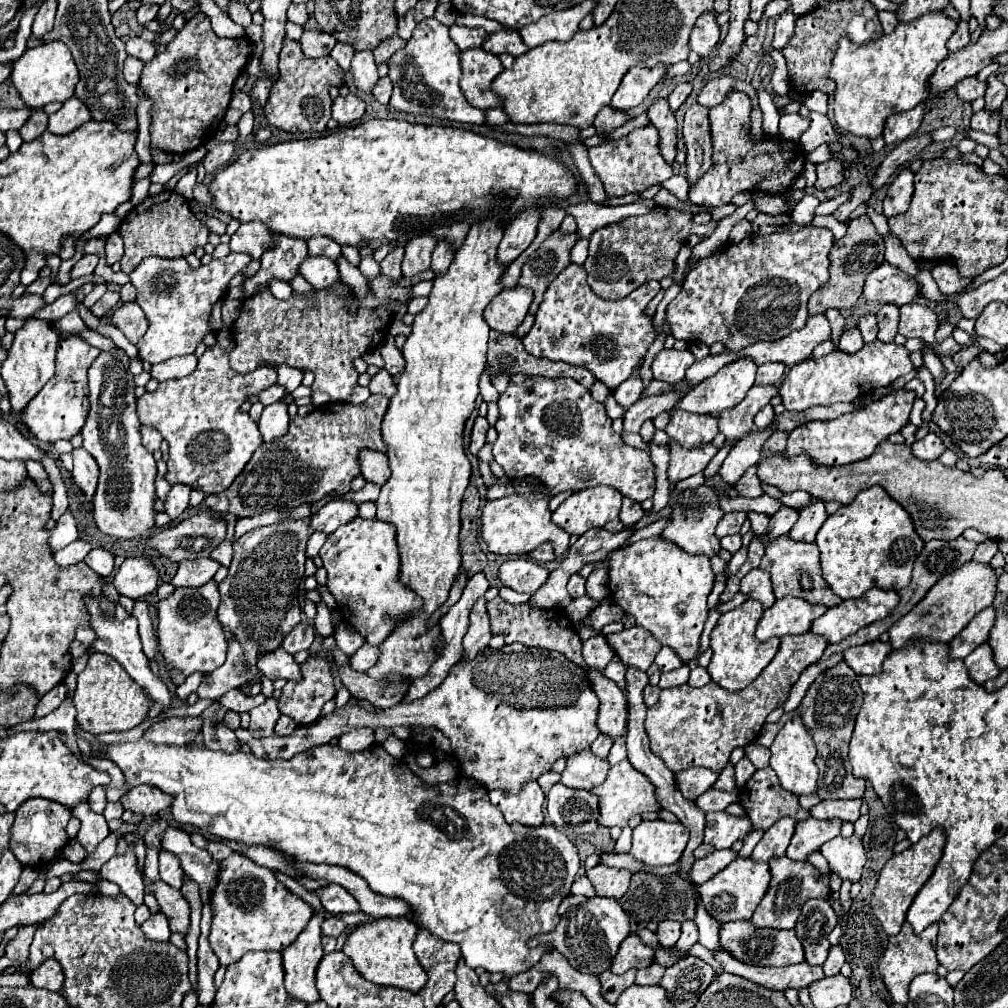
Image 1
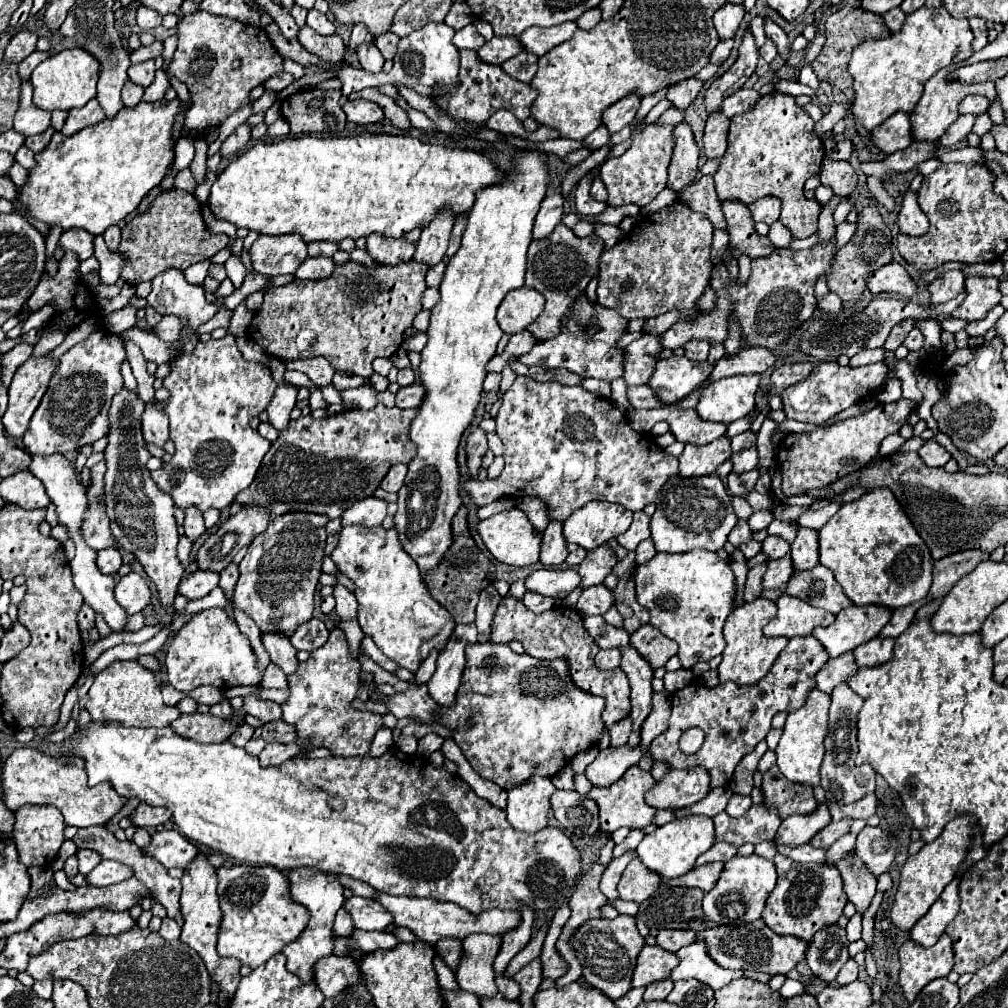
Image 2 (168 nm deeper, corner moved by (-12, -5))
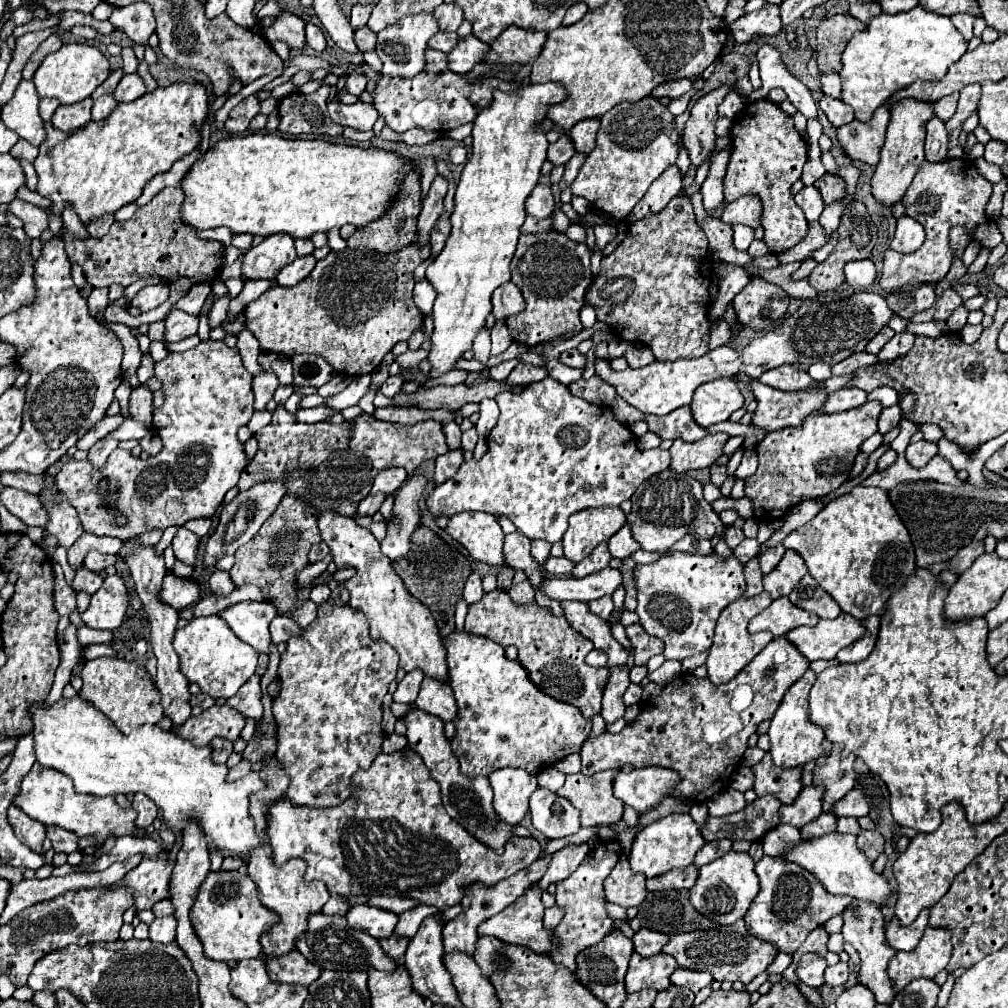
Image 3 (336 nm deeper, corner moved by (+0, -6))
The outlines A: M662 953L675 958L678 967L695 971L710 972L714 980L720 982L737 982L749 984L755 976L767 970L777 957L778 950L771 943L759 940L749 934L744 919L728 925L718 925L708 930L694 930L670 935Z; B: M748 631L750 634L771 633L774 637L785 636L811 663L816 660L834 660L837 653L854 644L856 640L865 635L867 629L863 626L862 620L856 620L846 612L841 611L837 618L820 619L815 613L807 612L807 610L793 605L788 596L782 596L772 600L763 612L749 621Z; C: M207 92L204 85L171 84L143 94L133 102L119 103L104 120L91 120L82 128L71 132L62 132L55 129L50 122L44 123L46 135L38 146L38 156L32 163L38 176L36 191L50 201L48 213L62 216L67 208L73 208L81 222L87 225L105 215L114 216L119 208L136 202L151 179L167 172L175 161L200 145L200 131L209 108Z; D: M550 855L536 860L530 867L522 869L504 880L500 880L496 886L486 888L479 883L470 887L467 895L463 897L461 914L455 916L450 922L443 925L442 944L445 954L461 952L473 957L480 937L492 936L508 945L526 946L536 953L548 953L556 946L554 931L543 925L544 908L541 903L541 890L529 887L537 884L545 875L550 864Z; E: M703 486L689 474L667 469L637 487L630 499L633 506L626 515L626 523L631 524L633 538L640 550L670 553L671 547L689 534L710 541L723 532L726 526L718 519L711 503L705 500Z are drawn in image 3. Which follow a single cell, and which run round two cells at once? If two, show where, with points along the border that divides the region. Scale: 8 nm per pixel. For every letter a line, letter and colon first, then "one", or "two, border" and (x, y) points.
A: one
B: two, border (819, 618), (815, 625), (798, 625), (785, 636)
C: one
D: two, border (530, 887), (503, 909), (487, 917), (476, 928), (476, 934), (479, 937)
E: one

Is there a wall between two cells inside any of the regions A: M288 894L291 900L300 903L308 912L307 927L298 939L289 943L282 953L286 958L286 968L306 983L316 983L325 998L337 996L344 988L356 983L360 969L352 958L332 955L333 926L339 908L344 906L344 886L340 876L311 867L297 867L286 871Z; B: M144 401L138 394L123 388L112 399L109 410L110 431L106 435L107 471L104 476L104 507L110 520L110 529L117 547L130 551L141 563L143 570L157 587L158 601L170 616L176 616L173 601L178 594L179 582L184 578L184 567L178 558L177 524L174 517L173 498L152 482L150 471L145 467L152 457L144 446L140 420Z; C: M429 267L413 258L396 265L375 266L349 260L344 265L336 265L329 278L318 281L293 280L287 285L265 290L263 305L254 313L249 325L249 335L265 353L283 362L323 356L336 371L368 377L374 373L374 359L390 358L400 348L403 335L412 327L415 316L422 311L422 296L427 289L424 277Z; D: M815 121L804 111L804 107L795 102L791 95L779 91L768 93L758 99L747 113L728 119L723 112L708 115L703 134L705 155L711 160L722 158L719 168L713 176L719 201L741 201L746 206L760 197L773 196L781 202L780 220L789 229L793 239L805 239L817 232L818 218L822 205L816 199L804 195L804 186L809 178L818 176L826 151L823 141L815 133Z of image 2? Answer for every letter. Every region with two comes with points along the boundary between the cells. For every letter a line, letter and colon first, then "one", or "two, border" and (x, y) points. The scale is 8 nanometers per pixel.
A: two, border (331, 954), (319, 958), (314, 963), (311, 971), (314, 981)
B: one
C: one
D: two, border (730, 120), (727, 146), (722, 157)

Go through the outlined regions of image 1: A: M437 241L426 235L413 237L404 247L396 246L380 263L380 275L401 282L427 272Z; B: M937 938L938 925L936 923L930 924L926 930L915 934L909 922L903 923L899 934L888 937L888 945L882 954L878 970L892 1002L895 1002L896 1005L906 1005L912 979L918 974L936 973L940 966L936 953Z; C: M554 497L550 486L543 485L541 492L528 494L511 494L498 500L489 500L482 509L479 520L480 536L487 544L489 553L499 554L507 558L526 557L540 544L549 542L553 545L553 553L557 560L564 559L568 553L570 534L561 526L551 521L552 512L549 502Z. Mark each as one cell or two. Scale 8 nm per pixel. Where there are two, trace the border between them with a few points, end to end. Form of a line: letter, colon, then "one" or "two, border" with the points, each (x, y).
A: two, border (404, 247), (401, 262), (401, 276), (403, 279)
B: one
C: one

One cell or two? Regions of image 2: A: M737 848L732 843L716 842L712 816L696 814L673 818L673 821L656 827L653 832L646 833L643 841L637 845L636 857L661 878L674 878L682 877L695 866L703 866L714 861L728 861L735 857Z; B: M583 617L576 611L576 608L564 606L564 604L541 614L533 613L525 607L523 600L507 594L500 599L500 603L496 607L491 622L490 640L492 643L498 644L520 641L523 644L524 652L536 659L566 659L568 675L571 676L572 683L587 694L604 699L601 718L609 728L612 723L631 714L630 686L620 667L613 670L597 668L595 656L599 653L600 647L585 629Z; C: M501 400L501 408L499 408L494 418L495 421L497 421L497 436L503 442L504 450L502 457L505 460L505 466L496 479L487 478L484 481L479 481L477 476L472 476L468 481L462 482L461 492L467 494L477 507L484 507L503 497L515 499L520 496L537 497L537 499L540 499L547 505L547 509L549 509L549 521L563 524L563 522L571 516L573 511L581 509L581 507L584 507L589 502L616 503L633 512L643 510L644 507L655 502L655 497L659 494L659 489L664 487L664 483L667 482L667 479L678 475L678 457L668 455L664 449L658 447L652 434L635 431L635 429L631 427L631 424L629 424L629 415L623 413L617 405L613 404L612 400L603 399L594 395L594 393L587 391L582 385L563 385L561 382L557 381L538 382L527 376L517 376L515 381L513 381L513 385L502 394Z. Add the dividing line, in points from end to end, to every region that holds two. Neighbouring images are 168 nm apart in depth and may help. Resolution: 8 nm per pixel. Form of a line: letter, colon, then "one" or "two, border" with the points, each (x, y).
A: two, border (716, 842), (696, 860), (696, 865)
B: one
C: one

